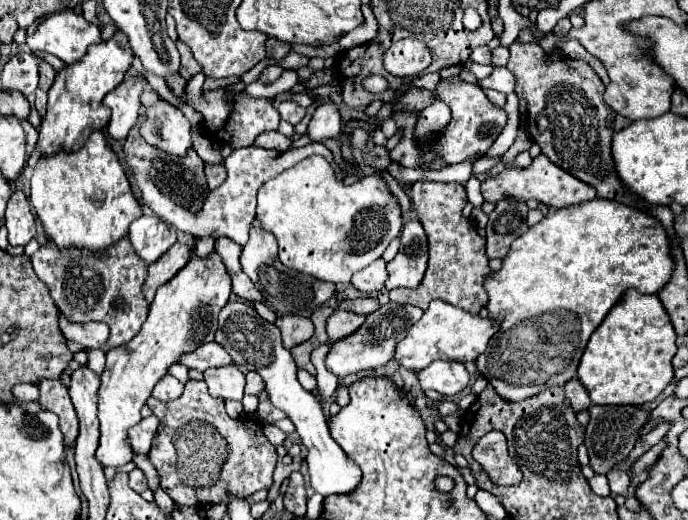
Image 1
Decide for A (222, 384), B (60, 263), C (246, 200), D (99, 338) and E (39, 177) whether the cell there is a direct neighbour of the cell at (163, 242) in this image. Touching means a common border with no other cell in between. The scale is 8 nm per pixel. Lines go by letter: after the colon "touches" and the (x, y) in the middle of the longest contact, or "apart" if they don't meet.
A: apart
B: touches (135, 253)
C: touches (164, 221)
D: apart
E: touches (131, 223)

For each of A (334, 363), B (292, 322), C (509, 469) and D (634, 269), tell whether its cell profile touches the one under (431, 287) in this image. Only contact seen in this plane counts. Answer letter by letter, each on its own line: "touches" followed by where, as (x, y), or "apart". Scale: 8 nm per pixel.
A: touches (407, 304)
B: apart
C: apart
D: touches (484, 289)

